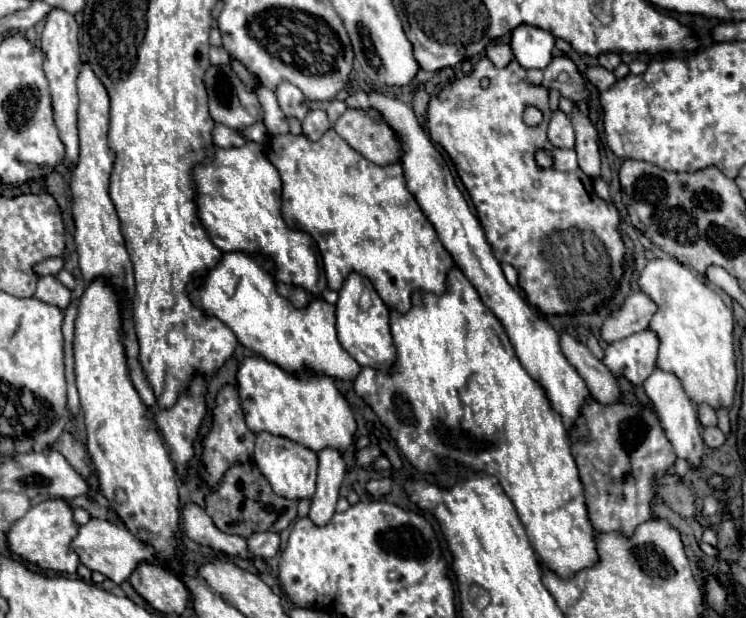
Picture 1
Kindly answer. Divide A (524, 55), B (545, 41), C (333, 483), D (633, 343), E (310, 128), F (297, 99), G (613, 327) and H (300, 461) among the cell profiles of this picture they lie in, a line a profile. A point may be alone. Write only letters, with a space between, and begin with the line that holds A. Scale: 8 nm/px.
A B
C
D
E
F
G
H

